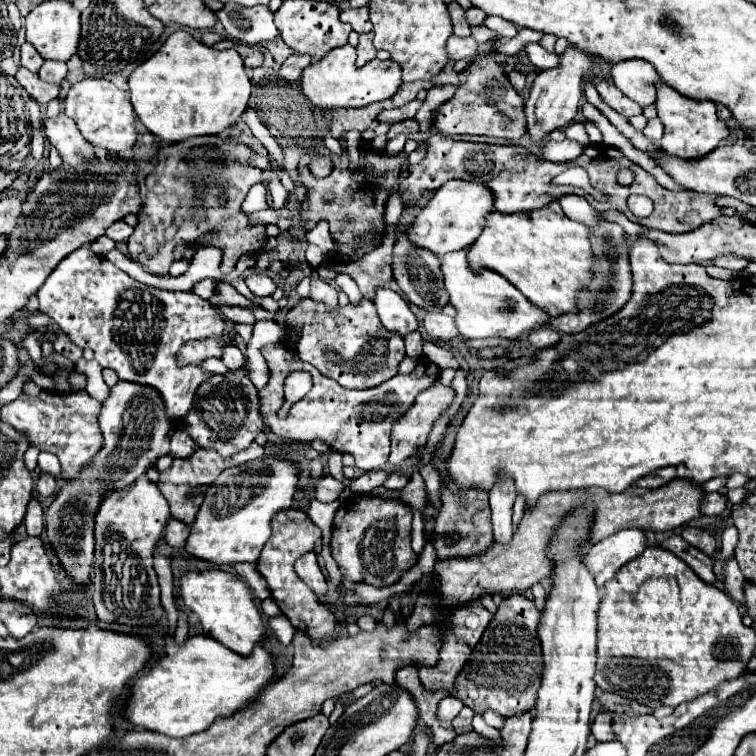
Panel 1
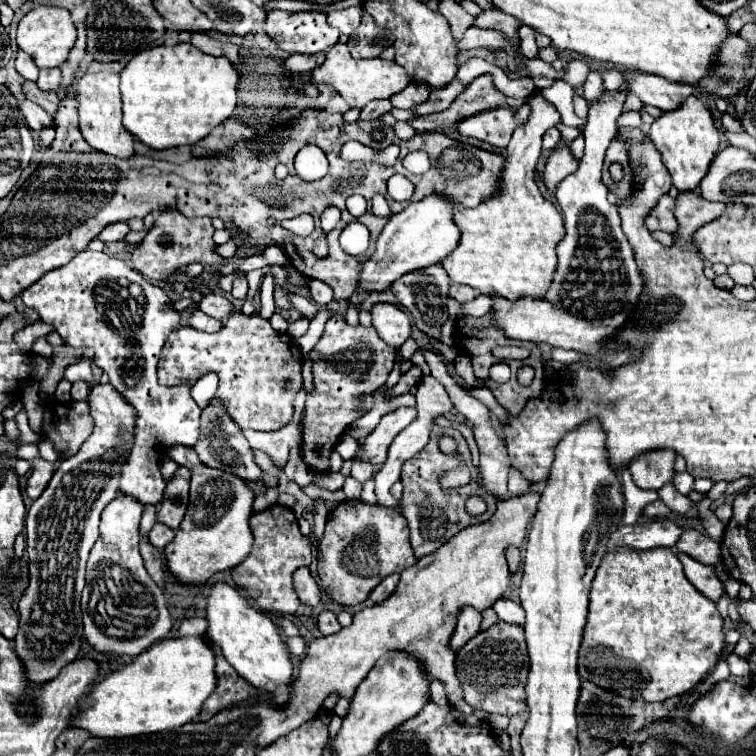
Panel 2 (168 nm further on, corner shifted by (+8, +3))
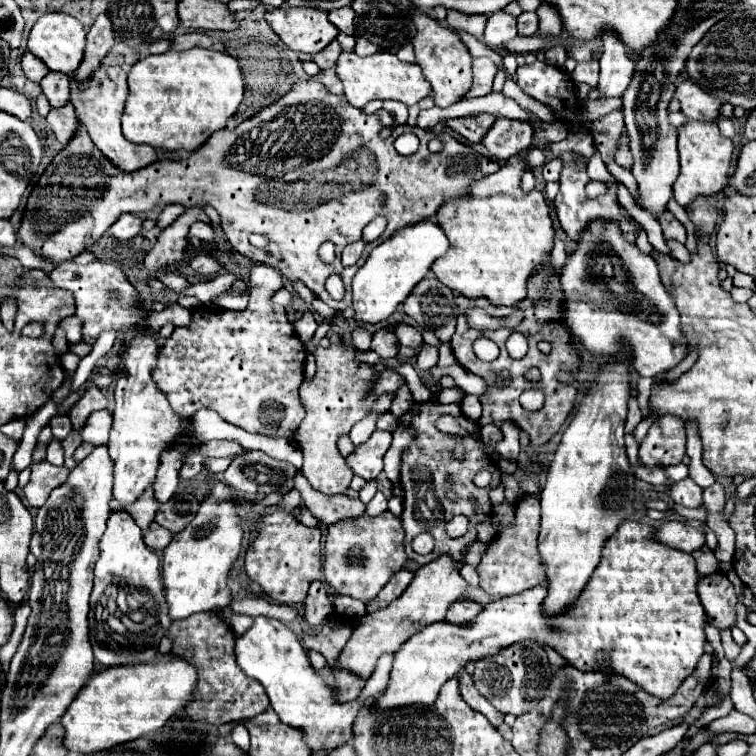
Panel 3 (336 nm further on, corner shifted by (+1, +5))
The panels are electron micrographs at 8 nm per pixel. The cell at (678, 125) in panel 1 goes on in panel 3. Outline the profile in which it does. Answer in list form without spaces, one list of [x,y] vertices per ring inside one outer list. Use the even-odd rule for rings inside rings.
[[[689,121],[679,127],[679,159],[681,175],[673,185],[673,197],[687,207],[697,195],[713,195],[727,187],[727,177],[733,157],[733,141],[719,133],[715,121]]]

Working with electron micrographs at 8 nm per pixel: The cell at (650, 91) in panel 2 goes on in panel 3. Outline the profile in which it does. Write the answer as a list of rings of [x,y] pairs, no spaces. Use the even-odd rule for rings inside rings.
[[[685,79],[677,85],[673,97],[679,99],[681,111],[687,119],[699,119],[699,121],[715,119],[719,113],[719,107],[721,107],[721,103],[713,95],[705,93],[697,83],[693,83],[689,79]]]

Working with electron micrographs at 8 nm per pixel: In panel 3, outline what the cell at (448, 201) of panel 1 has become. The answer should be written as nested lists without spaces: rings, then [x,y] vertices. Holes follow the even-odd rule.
[[[415,221],[397,229],[387,241],[377,245],[367,257],[365,265],[353,279],[353,307],[357,323],[379,323],[395,313],[397,305],[407,299],[411,289],[429,275],[435,259],[443,257],[451,249],[451,243],[439,223]]]

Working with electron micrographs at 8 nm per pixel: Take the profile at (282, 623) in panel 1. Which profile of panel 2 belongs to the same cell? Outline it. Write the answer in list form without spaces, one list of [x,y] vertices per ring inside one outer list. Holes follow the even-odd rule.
[[[290,637],[290,639],[286,639],[286,643],[288,643],[288,649],[290,649],[290,653],[292,655],[296,655],[296,657],[304,657],[304,649],[306,649],[306,641],[304,641],[304,637]]]

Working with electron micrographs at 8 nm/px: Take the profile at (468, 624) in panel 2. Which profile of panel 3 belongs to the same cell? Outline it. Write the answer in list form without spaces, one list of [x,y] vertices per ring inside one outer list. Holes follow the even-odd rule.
[[[461,599],[455,605],[449,607],[447,611],[447,621],[453,625],[467,625],[469,621],[473,621],[479,613],[483,611],[483,605],[471,599]]]

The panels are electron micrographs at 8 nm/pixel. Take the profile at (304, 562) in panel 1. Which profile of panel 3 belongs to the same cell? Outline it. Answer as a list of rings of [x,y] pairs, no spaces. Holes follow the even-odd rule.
[[[313,581],[309,585],[309,593],[305,599],[305,617],[307,617],[309,625],[317,627],[317,625],[325,623],[331,613],[333,613],[333,607],[331,607],[325,583]]]

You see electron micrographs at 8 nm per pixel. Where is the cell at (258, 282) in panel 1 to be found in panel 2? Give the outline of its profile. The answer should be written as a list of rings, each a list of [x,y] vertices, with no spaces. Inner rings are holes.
[[[236,277],[234,283],[232,283],[232,297],[236,297],[236,299],[246,299],[246,293],[248,293],[246,277]]]

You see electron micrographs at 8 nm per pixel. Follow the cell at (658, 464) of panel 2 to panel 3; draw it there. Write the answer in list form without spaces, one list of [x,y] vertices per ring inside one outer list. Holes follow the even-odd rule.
[[[657,417],[639,447],[639,463],[657,469],[677,465],[685,457],[685,425],[679,417]]]

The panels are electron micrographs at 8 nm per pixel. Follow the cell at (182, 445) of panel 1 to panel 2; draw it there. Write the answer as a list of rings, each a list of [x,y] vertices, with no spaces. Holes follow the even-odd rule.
[[[176,445],[168,453],[178,465],[184,465],[192,471],[192,479],[188,511],[176,531],[176,537],[164,549],[166,565],[178,583],[200,587],[200,583],[206,583],[214,573],[242,563],[242,559],[250,553],[254,539],[248,519],[252,515],[254,493],[252,485],[244,483],[236,475],[202,465],[192,447]]]

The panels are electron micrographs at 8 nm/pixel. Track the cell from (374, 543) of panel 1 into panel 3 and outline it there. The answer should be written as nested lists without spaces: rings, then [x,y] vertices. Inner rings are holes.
[[[383,511],[377,517],[367,513],[351,519],[343,519],[327,527],[327,541],[325,541],[325,561],[323,573],[327,585],[337,595],[347,595],[353,599],[363,601],[365,605],[371,603],[383,585],[405,567],[407,553],[405,553],[405,529],[401,517],[395,517],[389,511]]]

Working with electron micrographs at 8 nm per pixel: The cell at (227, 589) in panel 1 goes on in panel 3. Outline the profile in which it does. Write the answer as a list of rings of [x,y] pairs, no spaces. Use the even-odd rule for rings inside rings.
[[[263,615],[253,619],[249,631],[235,637],[235,655],[241,671],[247,677],[257,679],[265,687],[271,707],[279,715],[279,719],[287,725],[303,729],[303,733],[307,733],[307,745],[311,745],[311,751],[325,749],[325,755],[351,739],[351,725],[357,713],[363,709],[369,695],[377,695],[387,687],[387,677],[391,671],[391,653],[387,653],[381,657],[375,673],[369,677],[357,699],[349,703],[335,703],[333,689],[323,683],[321,677],[317,677],[295,633],[285,623]]]

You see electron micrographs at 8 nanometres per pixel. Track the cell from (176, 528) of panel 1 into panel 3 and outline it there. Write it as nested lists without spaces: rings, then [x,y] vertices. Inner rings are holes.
[[[151,523],[151,527],[149,527],[149,531],[145,533],[145,543],[147,543],[147,547],[151,547],[151,549],[155,549],[155,551],[159,551],[159,549],[165,549],[165,545],[173,539],[173,533],[169,531],[169,529],[165,529],[165,527],[161,527],[159,523]]]

